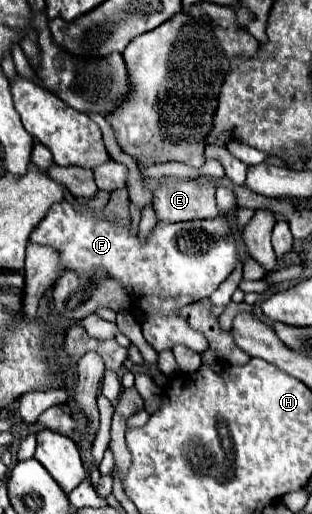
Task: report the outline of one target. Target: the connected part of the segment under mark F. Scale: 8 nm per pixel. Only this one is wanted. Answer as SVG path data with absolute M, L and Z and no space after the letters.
M67 201L49 209L45 221L41 221L37 229L33 229L29 241L59 249L65 269L91 273L93 267L105 267L107 273L121 281L131 293L133 307L145 309L147 319L141 323L141 327L147 343L157 353L171 351L175 345L185 345L195 353L209 349L205 335L189 327L177 315L177 309L209 297L241 261L239 247L235 243L227 217L185 223L157 223L147 241L139 243L137 237L129 235L129 229L81 213Z

